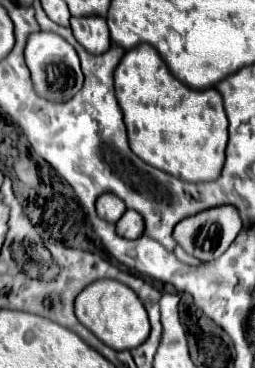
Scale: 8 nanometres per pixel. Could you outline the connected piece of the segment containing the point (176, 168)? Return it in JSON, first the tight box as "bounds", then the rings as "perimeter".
{"bounds":[114,44,228,182],"perimeter":[[[146,44],[126,52],[114,70],[118,106],[122,108],[132,152],[146,164],[186,182],[216,180],[224,166],[228,120],[216,88],[192,90],[172,76],[162,56]]]}

